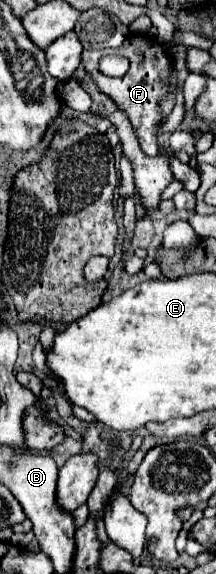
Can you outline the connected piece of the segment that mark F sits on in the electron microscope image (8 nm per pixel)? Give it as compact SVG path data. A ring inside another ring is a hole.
M129 32L125 42L119 48L113 48L107 52L83 52L81 54L81 62L85 66L85 72L97 84L97 88L103 94L107 94L115 102L117 108L121 108L125 112L125 116L129 118L129 122L135 130L135 136L139 140L141 150L147 156L157 156L157 132L159 132L159 124L161 124L159 104L169 90L169 66L171 66L171 58L169 58L167 48L159 40L153 40L153 38L155 36L151 36L151 34ZM105 54L121 54L121 56L127 56L131 60L131 66L123 78L107 78L107 76L99 74L97 64L99 64L99 58Z

